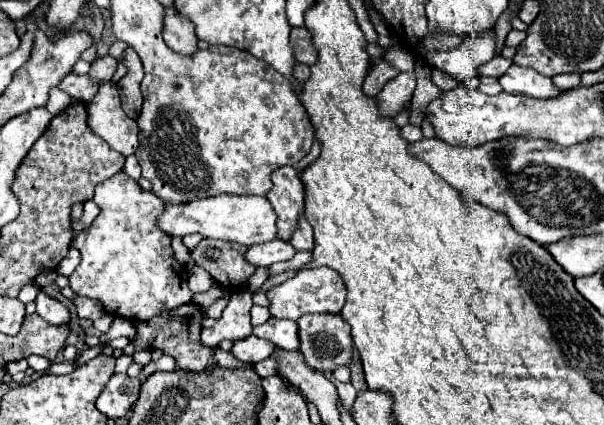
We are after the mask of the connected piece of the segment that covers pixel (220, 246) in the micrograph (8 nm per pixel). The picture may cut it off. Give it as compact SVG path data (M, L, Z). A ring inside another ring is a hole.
M204 239L200 245L192 251L192 259L198 267L206 269L212 279L226 291L242 291L248 277L256 271L246 257L246 247L236 245L232 241L222 239Z

